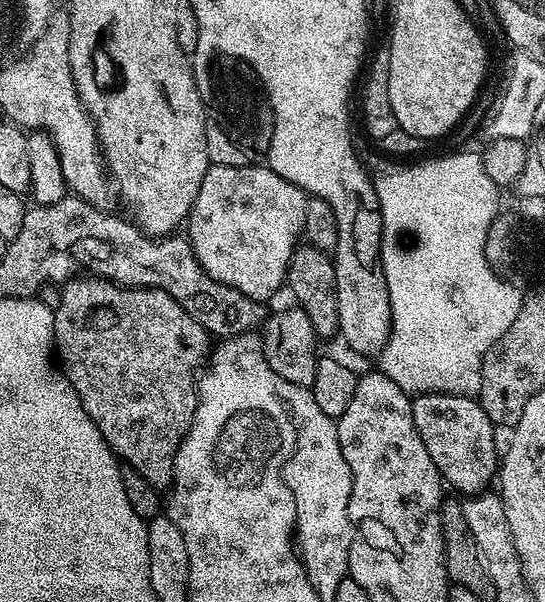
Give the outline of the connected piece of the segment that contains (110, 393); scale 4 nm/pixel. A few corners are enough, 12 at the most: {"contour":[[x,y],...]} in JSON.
{"contour":[[76,276],[53,346],[114,454],[170,487],[207,329]]}

